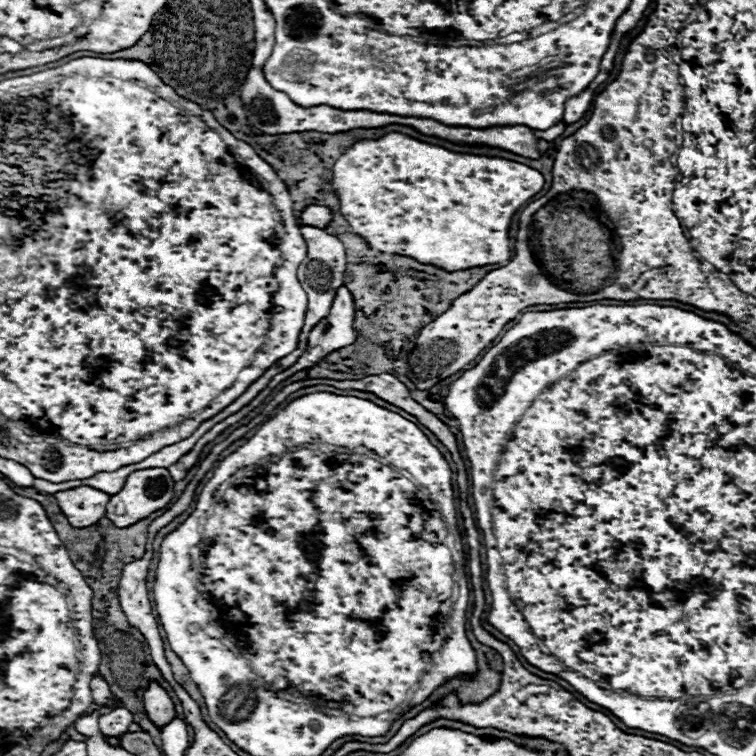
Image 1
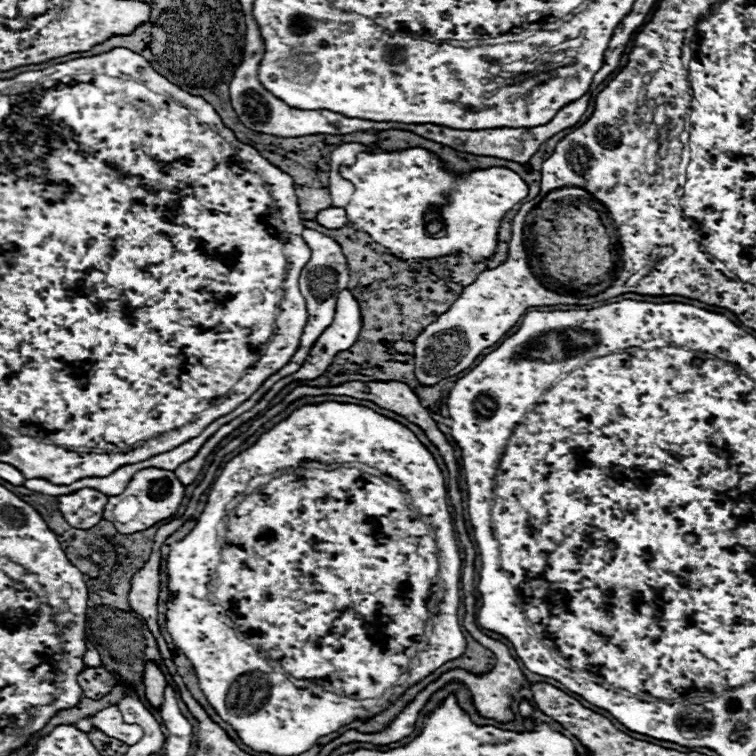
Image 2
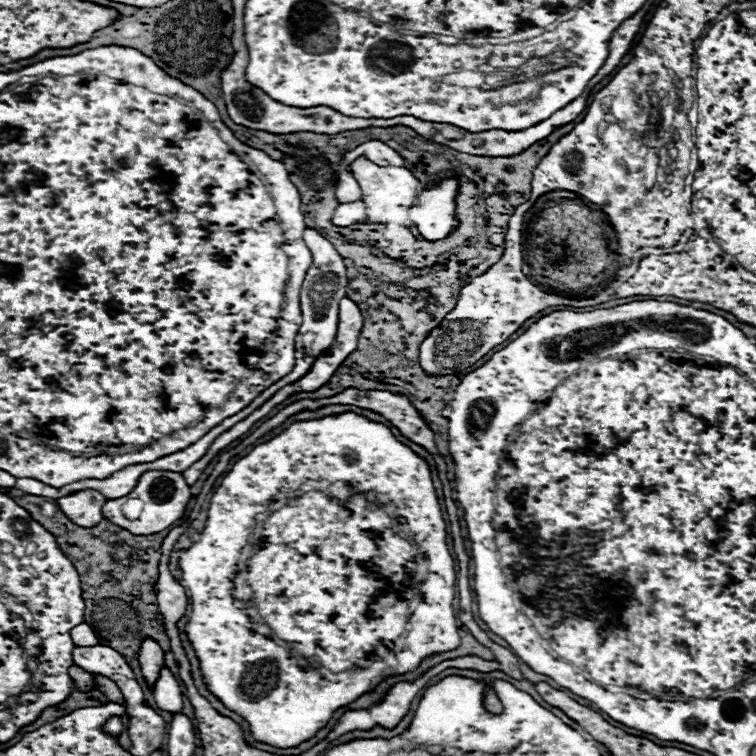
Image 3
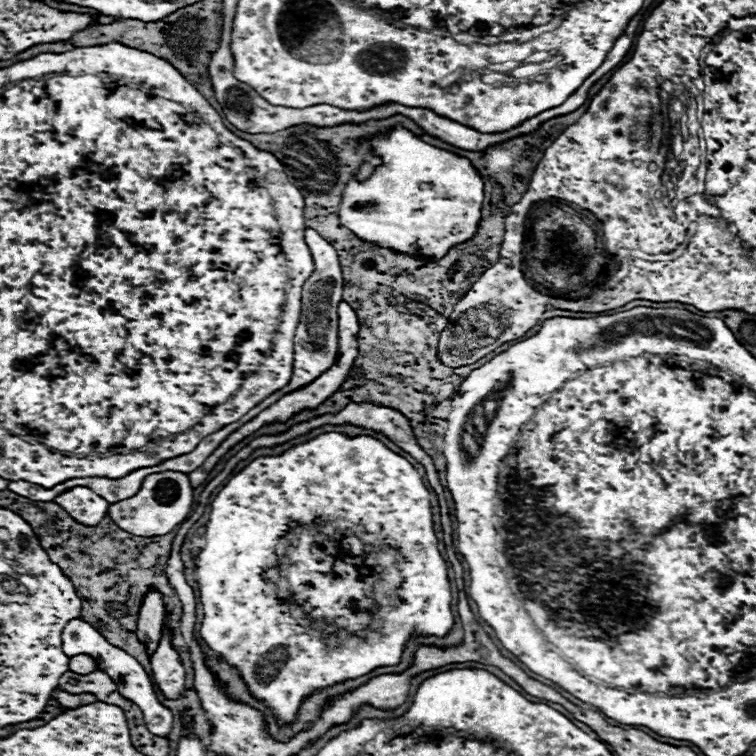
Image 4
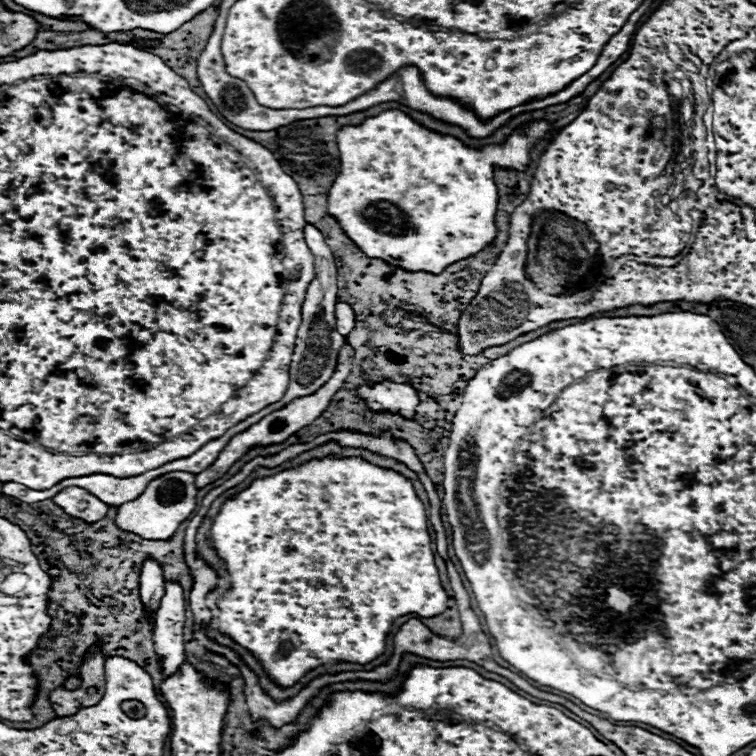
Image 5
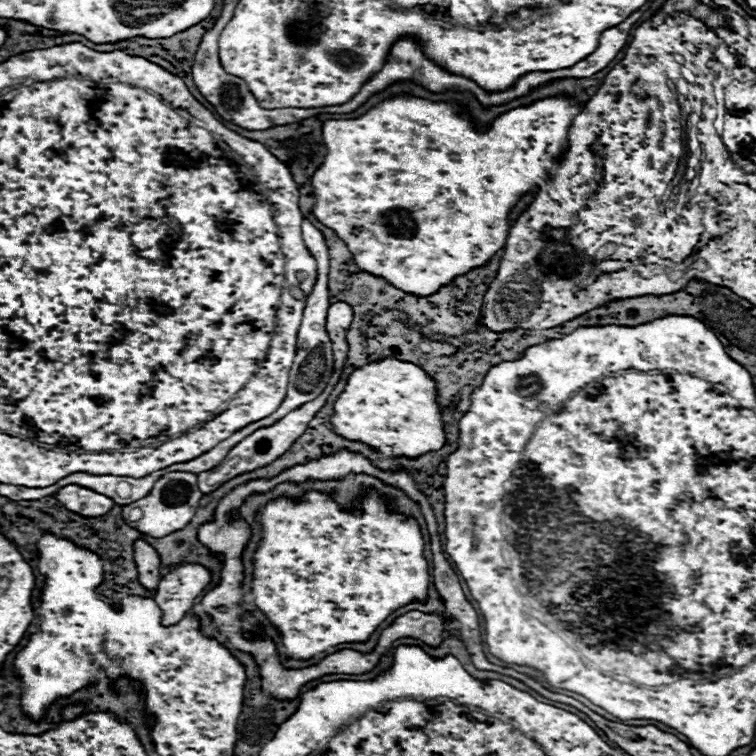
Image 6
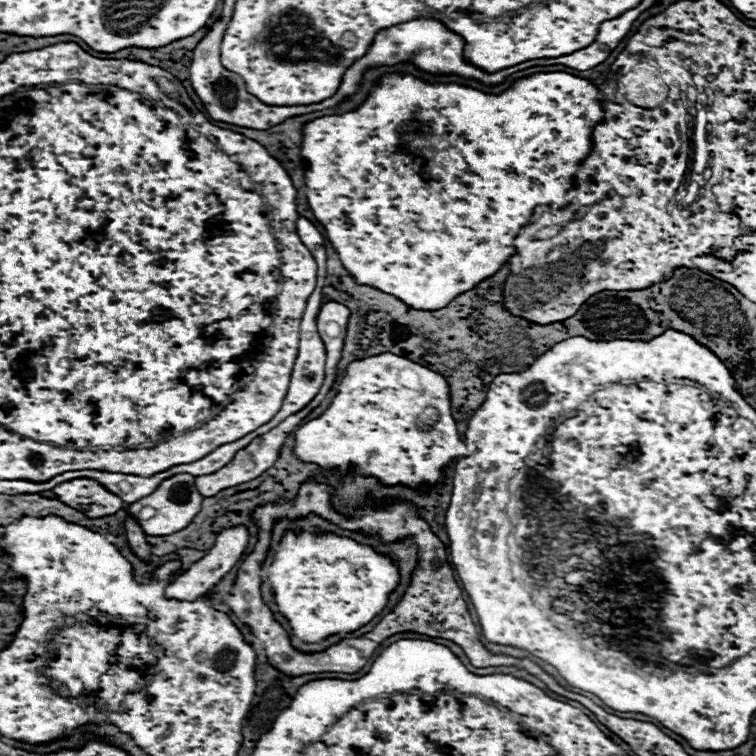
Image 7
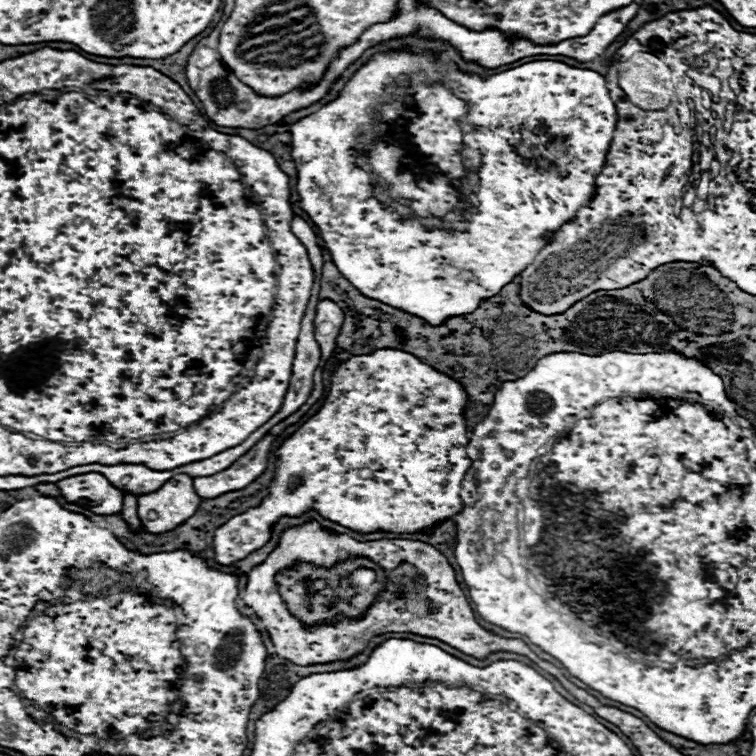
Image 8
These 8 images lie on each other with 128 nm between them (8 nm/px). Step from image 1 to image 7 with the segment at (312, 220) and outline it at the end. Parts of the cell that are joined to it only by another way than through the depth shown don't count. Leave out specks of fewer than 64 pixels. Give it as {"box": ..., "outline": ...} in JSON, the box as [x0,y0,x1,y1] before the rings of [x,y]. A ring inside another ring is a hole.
{"box":[302,72,602,310],"outline":[[[548,72],[548,74],[532,74],[528,78],[516,80],[506,92],[494,96],[484,94],[474,88],[464,88],[458,84],[426,84],[421,79],[407,73],[388,73],[380,80],[380,84],[372,90],[372,94],[366,98],[362,106],[358,106],[352,112],[346,112],[342,116],[322,116],[304,126],[304,144],[302,154],[308,160],[306,168],[306,198],[308,204],[316,216],[316,220],[326,228],[328,240],[340,254],[342,264],[356,276],[356,282],[368,284],[372,288],[378,288],[382,292],[390,292],[392,296],[404,300],[404,304],[410,304],[416,310],[434,310],[444,308],[448,300],[454,300],[460,292],[474,288],[480,280],[492,276],[502,268],[504,262],[514,254],[512,240],[520,232],[524,224],[528,224],[528,218],[532,216],[536,204],[568,204],[568,190],[574,186],[574,174],[576,166],[588,156],[590,152],[590,136],[596,122],[602,120],[602,106],[596,100],[598,88],[592,86],[588,80],[566,74],[566,72]],[[402,94],[402,96],[396,96]],[[532,100],[552,100],[552,112],[548,108],[540,108],[540,104],[532,104]],[[548,120],[552,120],[552,128],[548,128]],[[402,134],[412,134],[414,138],[406,144],[400,142]],[[414,150],[420,150],[422,158],[414,158]],[[420,170],[426,170],[424,180],[420,176]]]}

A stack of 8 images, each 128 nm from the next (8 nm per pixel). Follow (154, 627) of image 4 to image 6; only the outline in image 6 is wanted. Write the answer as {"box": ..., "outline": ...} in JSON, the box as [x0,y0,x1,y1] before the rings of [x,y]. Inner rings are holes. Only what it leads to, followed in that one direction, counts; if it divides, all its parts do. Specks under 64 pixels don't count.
{"box":[134,540,160,592],"outline":[[[136,540],[134,544],[134,560],[138,566],[138,580],[144,588],[156,592],[158,590],[158,582],[160,582],[160,556],[156,554],[156,550],[146,544],[144,540]]]}

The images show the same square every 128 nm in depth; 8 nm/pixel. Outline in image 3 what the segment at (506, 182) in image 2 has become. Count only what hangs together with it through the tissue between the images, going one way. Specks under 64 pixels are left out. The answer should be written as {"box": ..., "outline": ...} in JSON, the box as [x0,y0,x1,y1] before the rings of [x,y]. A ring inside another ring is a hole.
{"box":[348,156,422,250],"outline":[[[366,156],[356,158],[348,166],[348,170],[354,174],[354,178],[362,188],[362,202],[368,212],[368,222],[380,224],[384,228],[386,240],[402,246],[402,250],[422,248],[422,242],[410,232],[410,218],[408,218],[408,210],[412,208],[420,192],[420,180],[414,176],[414,172],[406,166],[378,166],[370,162]]]}

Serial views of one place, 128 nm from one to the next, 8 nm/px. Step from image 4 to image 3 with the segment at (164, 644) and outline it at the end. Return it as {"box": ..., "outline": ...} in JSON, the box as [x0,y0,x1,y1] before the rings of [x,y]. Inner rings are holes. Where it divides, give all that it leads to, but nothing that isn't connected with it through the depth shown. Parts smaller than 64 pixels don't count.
{"box":[154,668,182,712],"outline":[[[162,668],[162,672],[160,672],[160,678],[158,678],[156,686],[154,686],[154,698],[156,698],[158,708],[162,708],[162,710],[178,712],[182,708],[180,684],[178,684],[176,676],[168,668]]]}

